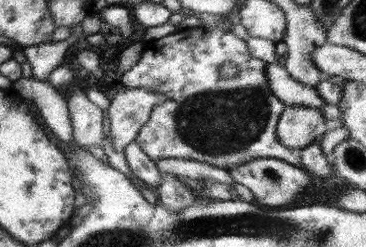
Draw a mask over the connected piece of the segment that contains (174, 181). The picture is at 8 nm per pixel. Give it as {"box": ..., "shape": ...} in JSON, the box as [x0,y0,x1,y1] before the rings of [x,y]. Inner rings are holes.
{"box":[156,174,195,212],"shape":[[[163,174],[161,185],[156,188],[158,201],[171,212],[180,212],[194,203],[195,195],[176,174]]]}

